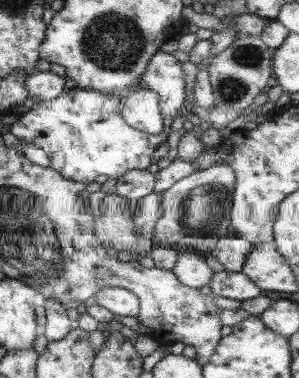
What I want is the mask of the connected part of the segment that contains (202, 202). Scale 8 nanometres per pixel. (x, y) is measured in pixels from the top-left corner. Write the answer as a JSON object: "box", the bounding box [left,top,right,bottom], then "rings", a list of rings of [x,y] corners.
{"box":[153,164,234,253],"rings":[[[217,164],[204,170],[192,171],[159,193],[160,216],[153,226],[153,240],[178,252],[205,253],[212,242],[232,234],[229,223],[234,173]]]}

